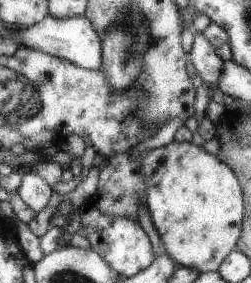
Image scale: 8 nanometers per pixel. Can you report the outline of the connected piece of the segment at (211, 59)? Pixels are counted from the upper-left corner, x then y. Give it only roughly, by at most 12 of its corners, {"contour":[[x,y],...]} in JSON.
{"contour":[[201,31],[189,53],[206,85],[217,81],[224,59]]}

